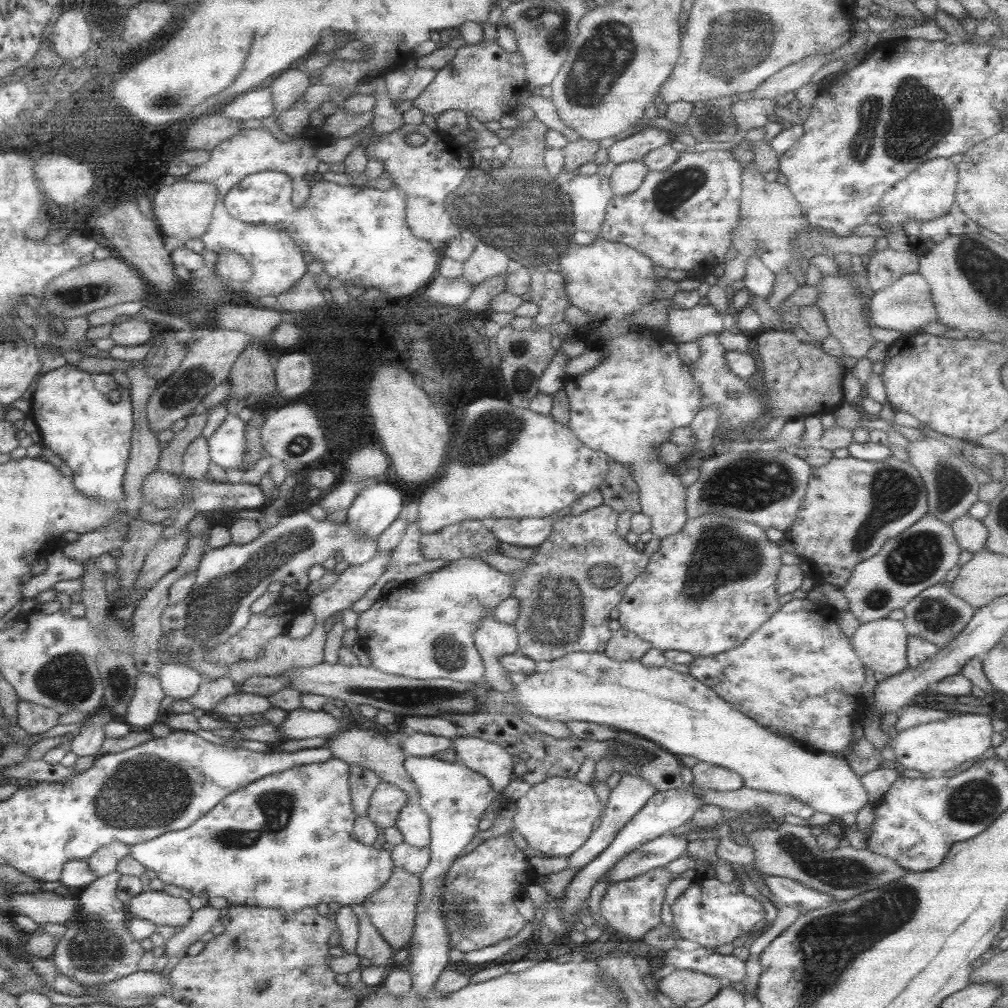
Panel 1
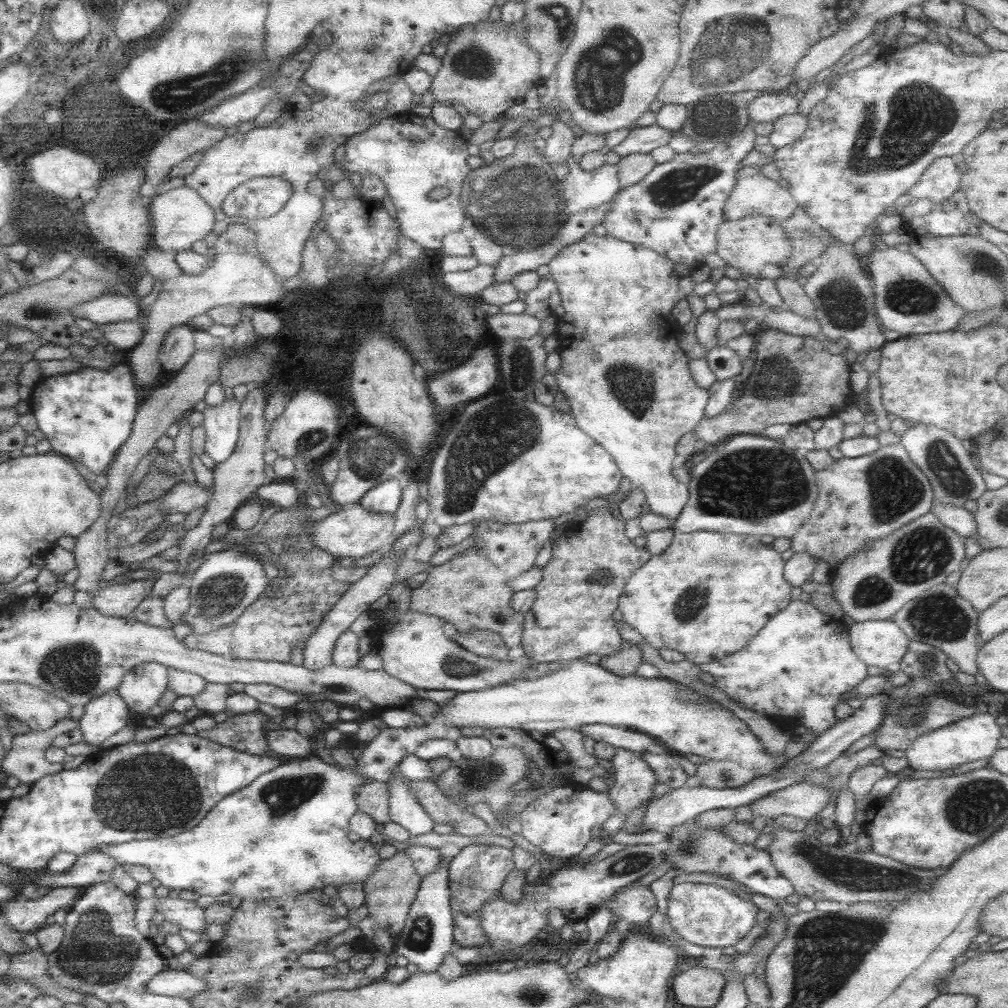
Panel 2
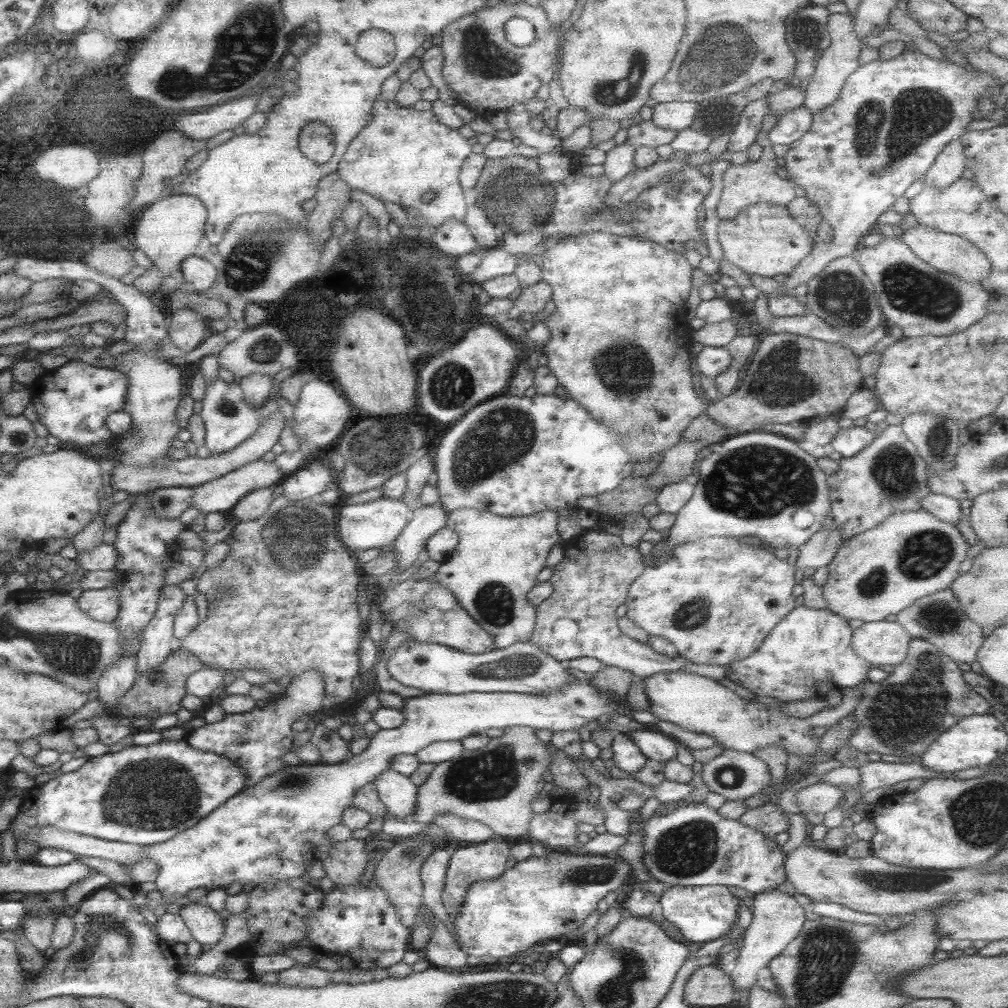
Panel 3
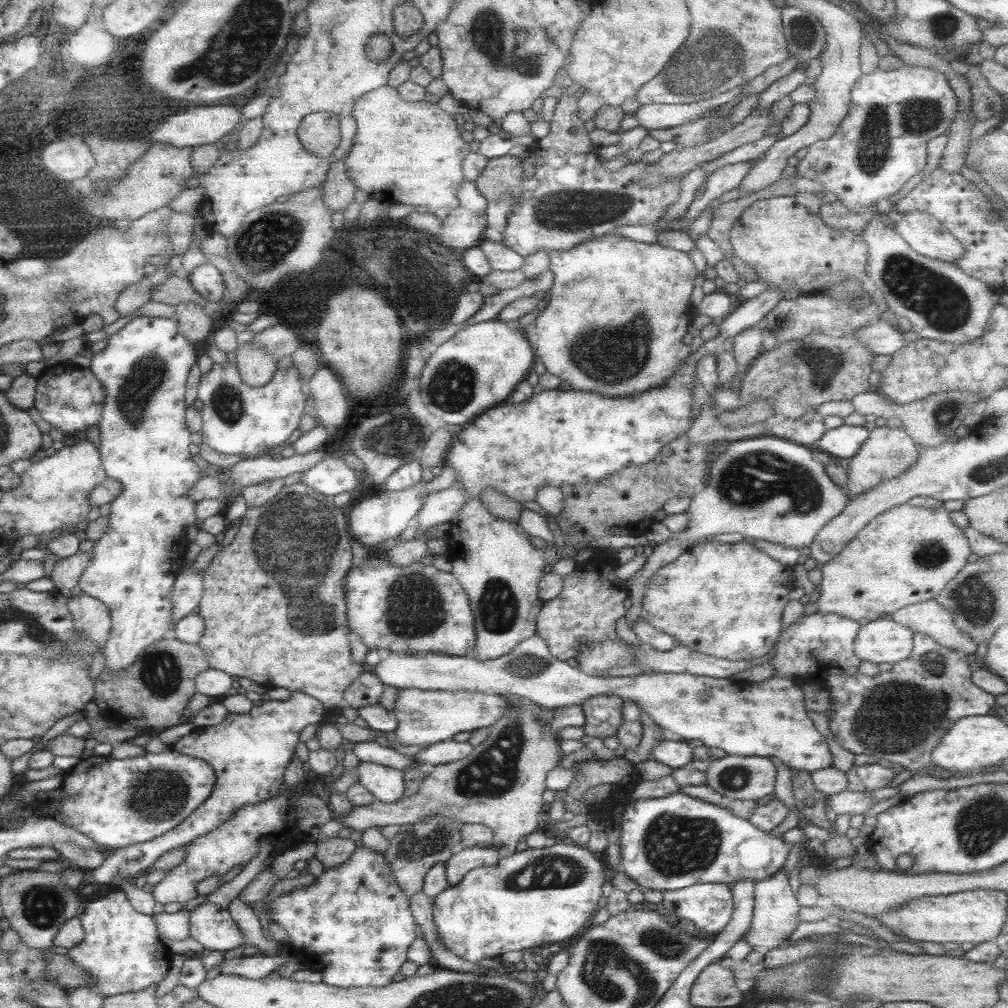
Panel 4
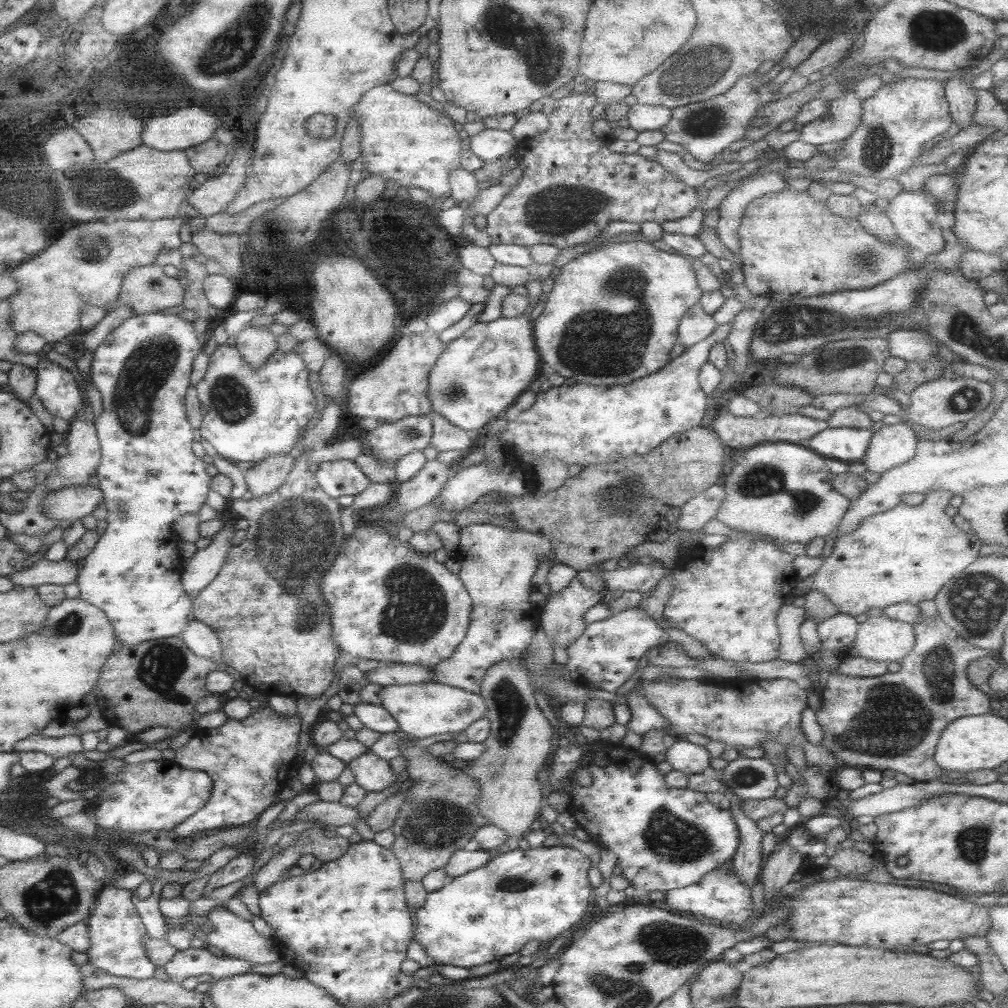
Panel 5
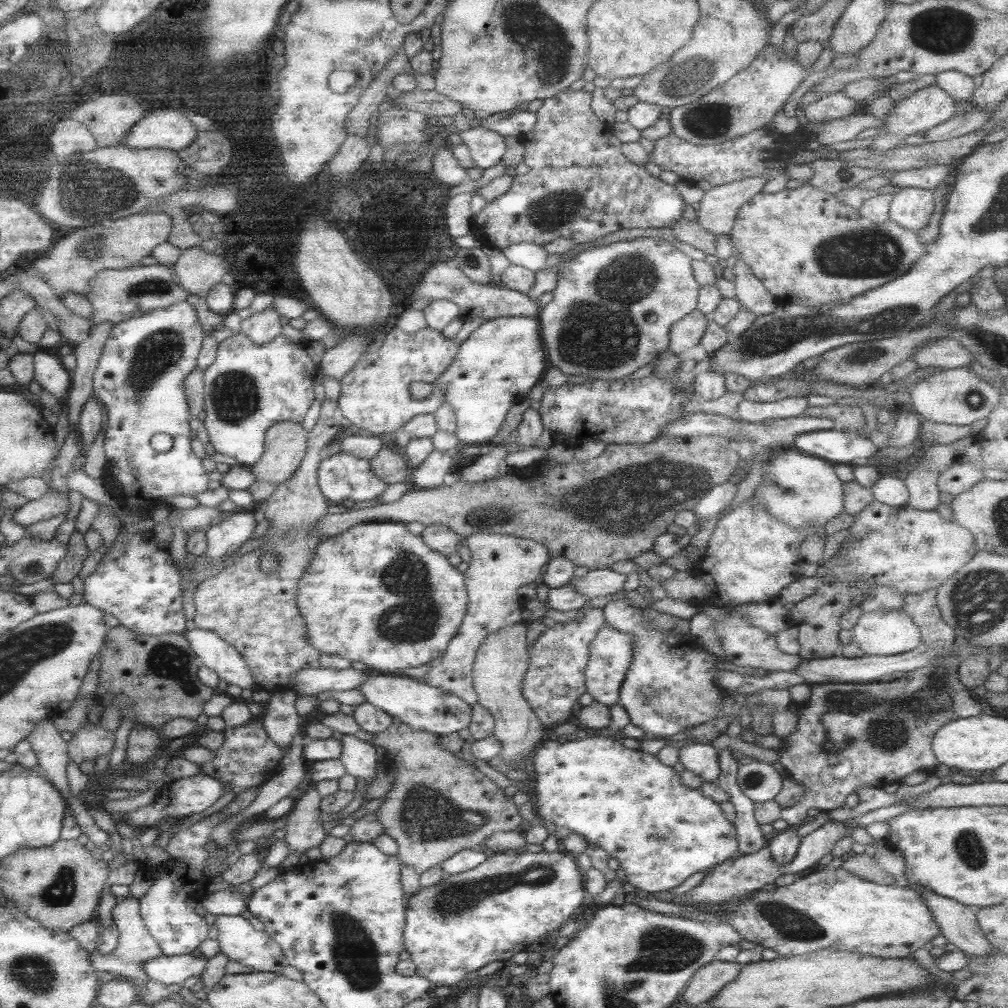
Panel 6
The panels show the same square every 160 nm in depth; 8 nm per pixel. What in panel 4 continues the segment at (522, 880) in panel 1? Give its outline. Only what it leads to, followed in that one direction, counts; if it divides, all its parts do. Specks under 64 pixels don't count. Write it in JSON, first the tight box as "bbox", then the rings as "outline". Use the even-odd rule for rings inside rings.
{"bbox":[444,846,499,886],"outline":[[[490,846],[459,849],[444,864],[448,886],[459,884],[463,875],[472,868],[494,865],[499,859],[498,852]]]}

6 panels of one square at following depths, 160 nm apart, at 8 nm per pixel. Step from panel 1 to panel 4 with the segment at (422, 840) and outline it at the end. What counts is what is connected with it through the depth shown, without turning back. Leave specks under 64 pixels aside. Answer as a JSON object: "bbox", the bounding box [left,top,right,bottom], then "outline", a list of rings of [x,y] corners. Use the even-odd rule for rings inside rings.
{"bbox":[356,762,404,804],"outline":[[[359,762],[356,766],[358,783],[379,802],[389,804],[402,798],[404,782],[402,771],[381,764]]]}

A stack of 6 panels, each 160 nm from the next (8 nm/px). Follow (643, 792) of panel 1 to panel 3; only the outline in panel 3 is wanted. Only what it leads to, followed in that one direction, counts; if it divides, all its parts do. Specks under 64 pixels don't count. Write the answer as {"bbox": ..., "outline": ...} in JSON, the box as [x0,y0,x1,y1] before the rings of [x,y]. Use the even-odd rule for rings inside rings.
{"bbox":[610,733,646,776],"outline":[[[613,733],[610,749],[614,771],[620,771],[626,776],[630,776],[643,768],[646,758],[624,733]]]}

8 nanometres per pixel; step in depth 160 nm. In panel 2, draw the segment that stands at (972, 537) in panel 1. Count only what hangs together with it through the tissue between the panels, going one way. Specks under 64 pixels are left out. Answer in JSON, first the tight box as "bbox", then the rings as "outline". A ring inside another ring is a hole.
{"bbox":[930,501,976,538],"outline":[[[932,501],[930,510],[937,520],[950,528],[957,536],[961,538],[969,538],[974,536],[976,532],[976,524],[972,513],[963,507],[955,507],[953,505],[943,505]]]}

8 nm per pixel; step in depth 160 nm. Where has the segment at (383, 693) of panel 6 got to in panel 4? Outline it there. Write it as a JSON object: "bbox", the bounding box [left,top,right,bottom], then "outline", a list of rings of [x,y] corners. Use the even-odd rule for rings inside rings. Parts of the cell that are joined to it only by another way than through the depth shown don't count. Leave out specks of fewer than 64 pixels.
{"bbox":[392,688,509,746],"outline":[[[401,688],[396,692],[392,708],[397,719],[395,730],[392,730],[393,736],[399,746],[423,746],[451,739],[459,732],[489,728],[507,713],[509,704],[505,701],[502,696],[480,692],[435,692]]]}

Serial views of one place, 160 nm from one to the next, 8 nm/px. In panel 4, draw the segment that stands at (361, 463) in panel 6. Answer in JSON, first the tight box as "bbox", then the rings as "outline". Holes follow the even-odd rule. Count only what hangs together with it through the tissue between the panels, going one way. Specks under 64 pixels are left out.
{"bbox":[299,456,364,498],"outline":[[[329,456],[306,469],[300,478],[299,483],[325,498],[342,492],[356,494],[364,479],[361,473],[345,465],[341,458]]]}

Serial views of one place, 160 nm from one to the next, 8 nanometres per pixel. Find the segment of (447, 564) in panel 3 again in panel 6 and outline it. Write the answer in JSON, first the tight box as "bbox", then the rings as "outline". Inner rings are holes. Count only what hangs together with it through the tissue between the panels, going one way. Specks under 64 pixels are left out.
{"bbox":[417,532,550,706],"outline":[[[474,532],[467,535],[464,539],[464,546],[469,550],[469,562],[467,562],[467,570],[462,573],[464,576],[464,587],[466,590],[466,597],[468,598],[466,604],[466,613],[462,618],[461,624],[455,633],[455,636],[449,640],[445,650],[441,656],[429,665],[429,670],[417,681],[423,684],[431,685],[432,687],[439,688],[442,692],[449,693],[457,699],[465,702],[471,706],[476,704],[476,695],[473,692],[471,669],[475,658],[476,648],[483,642],[486,636],[497,632],[502,628],[507,628],[512,624],[518,622],[526,623],[521,617],[523,606],[519,604],[520,594],[519,588],[523,584],[539,581],[541,568],[545,566],[550,557],[548,551],[542,546],[541,543],[531,539],[519,538],[511,535],[504,535],[492,532]]]}

